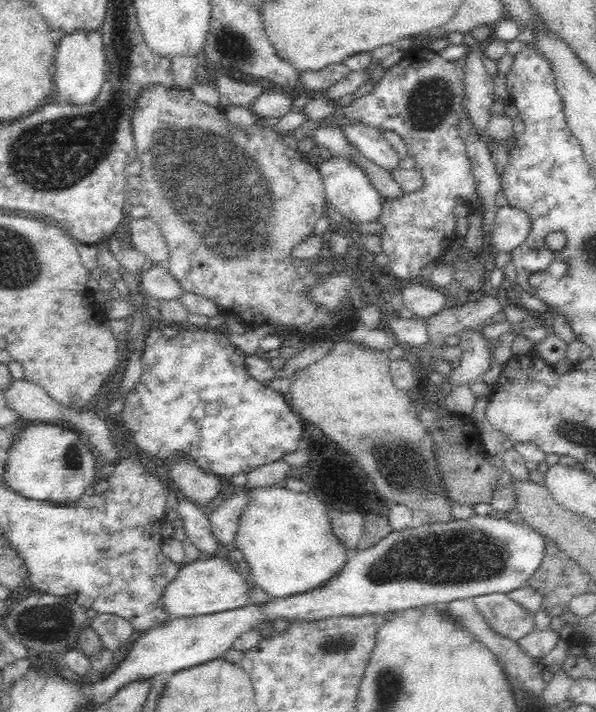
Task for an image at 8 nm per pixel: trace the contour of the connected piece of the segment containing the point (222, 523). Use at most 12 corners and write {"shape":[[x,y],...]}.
{"shape":[[238,489],[208,517],[223,549],[234,542],[242,516],[252,502]]}

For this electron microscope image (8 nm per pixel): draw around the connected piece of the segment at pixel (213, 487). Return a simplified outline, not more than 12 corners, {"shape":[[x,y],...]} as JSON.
{"shape":[[190,461],[170,465],[178,490],[198,507],[224,490],[216,473]]}

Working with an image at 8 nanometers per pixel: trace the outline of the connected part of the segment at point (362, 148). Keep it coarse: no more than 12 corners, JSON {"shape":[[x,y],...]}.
{"shape":[[364,122],[341,128],[347,142],[373,164],[401,169],[380,129]]}

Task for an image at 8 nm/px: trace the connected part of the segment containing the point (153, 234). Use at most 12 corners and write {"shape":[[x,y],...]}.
{"shape":[[152,217],[127,219],[131,242],[149,263],[170,249]]}

